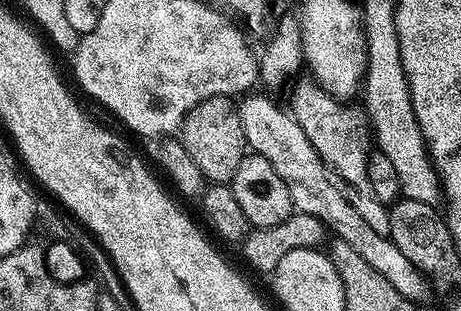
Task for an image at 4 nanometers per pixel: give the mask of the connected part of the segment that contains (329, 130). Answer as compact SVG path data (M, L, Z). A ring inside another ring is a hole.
M306 76L292 90L290 113L294 120L298 120L302 132L306 132L310 144L314 144L314 152L318 152L329 171L345 187L352 186L350 197L358 212L362 212L362 220L366 220L366 224L370 224L374 232L388 236L392 233L392 225L388 219L389 207L374 196L372 181L368 175L368 158L374 152L372 123L363 105L351 106L350 103L352 102L333 97L319 82Z

